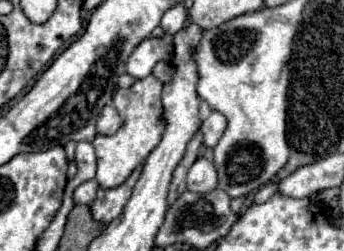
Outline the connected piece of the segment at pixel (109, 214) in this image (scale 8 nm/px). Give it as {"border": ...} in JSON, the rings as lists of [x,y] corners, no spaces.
{"border":[[[137,168],[137,170],[135,170],[121,186],[117,186],[117,188],[111,188],[111,190],[99,188],[99,190],[97,190],[95,200],[89,204],[89,206],[91,206],[91,216],[93,216],[95,222],[99,222],[101,226],[107,226],[111,220],[115,220],[115,218],[121,214],[123,206],[127,204],[127,200],[129,200],[129,196],[131,196],[133,186],[135,186],[135,182],[137,182],[137,178],[139,178],[139,172],[141,172],[141,168]]]}

